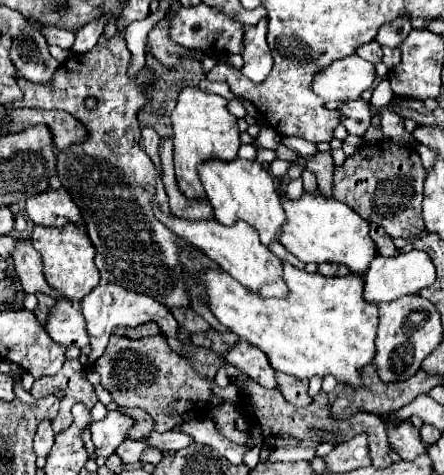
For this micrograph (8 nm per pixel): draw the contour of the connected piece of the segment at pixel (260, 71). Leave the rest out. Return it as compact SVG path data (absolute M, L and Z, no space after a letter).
M262 17L256 25L244 25L244 37L242 37L244 67L240 71L254 83L264 81L268 77L268 71L272 69L272 55L266 43L266 31L268 31L268 17Z

